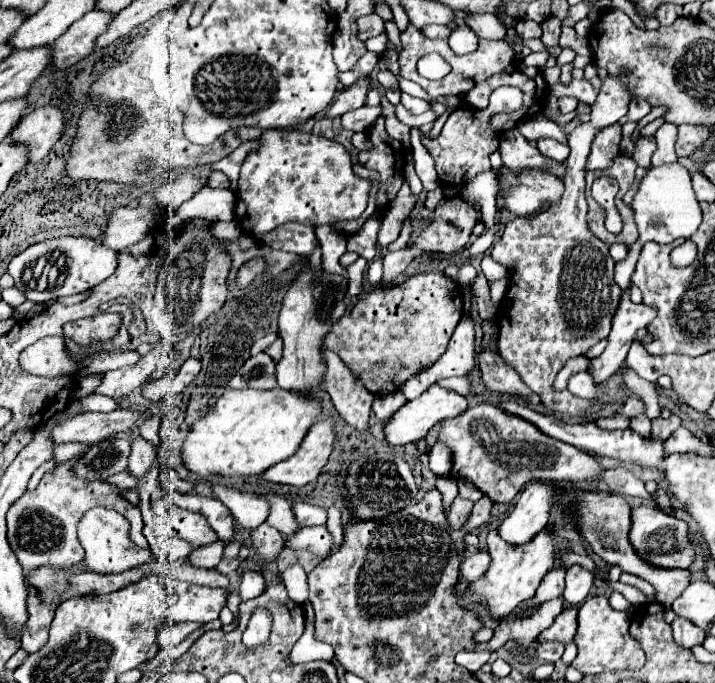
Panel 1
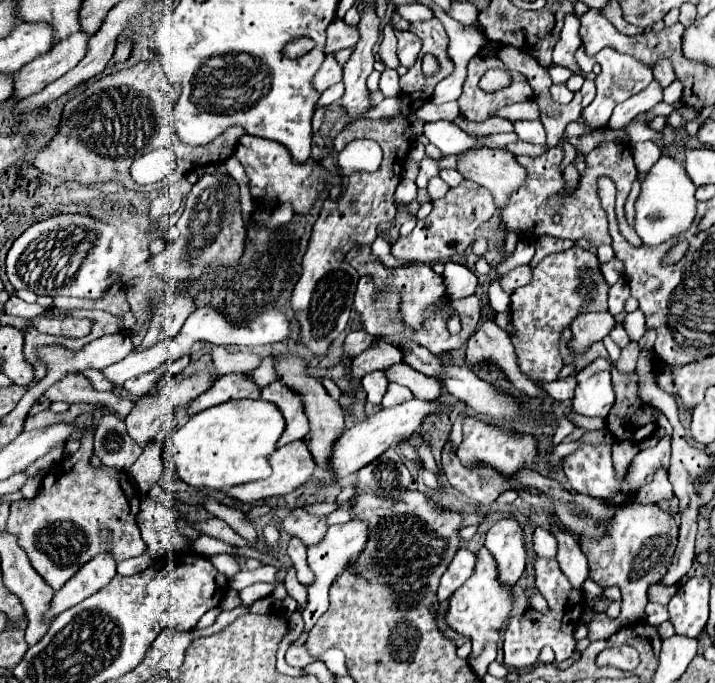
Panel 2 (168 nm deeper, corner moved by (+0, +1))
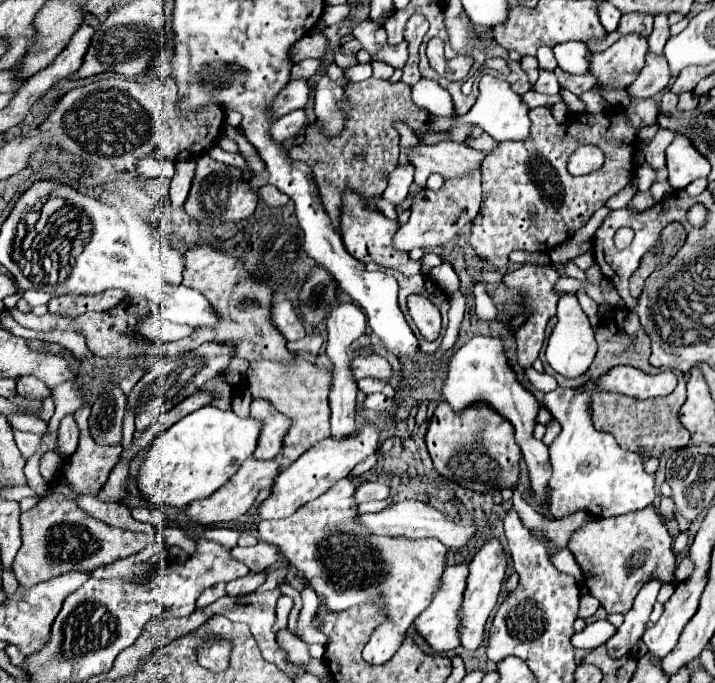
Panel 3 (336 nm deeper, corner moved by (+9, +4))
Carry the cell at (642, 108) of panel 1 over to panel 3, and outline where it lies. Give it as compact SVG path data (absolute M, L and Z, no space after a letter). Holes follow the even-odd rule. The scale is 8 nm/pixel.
M657 14L657 16L655 16L653 32L651 32L651 36L649 36L649 52L663 54L663 46L665 46L665 42L667 42L667 36L669 36L667 14Z

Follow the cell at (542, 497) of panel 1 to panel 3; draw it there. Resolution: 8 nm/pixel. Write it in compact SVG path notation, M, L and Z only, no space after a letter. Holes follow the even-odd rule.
M489 538L487 544L475 554L473 562L469 564L467 588L463 592L463 602L461 602L461 610L459 610L459 620L461 620L459 638L461 638L461 646L467 650L477 650L483 640L483 628L485 628L485 622L487 622L491 610L497 604L497 596L499 596L501 584L505 580L505 568L507 568L507 560L505 560L503 548L497 538Z

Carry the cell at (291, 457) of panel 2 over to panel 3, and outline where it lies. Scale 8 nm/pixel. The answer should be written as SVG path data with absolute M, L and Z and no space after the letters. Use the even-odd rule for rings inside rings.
M249 458L247 462L243 462L243 466L239 466L239 470L229 478L227 484L223 484L211 498L193 502L191 506L185 508L185 514L189 518L191 524L195 526L219 526L225 522L235 522L239 516L243 516L245 512L249 512L249 508L253 506L257 492L261 488L271 488L275 476L279 474L279 462L275 460L255 460Z

